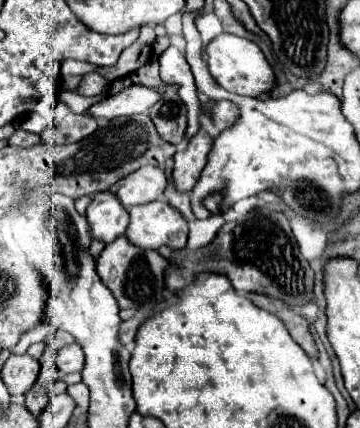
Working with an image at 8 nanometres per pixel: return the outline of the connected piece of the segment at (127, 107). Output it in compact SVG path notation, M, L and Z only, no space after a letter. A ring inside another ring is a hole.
M133 84L115 96L105 96L101 102L93 104L87 110L87 114L93 118L107 118L107 120L117 116L133 116L147 112L159 98L161 98L159 92L141 84Z

